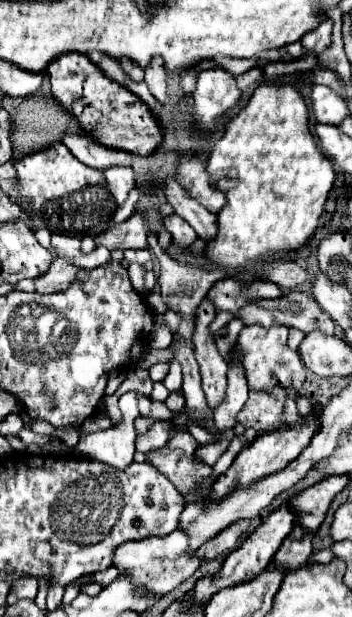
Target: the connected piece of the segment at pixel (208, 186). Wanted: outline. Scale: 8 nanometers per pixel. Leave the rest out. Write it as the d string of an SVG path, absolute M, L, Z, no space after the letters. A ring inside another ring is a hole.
M181 159L175 177L177 181L181 181L181 185L185 185L185 189L189 189L189 197L197 199L199 205L205 205L205 209L209 209L211 213L219 213L225 207L225 195L215 189L215 185L221 177L233 179L237 173L229 169L229 173L209 175L205 167L207 165L201 159Z

